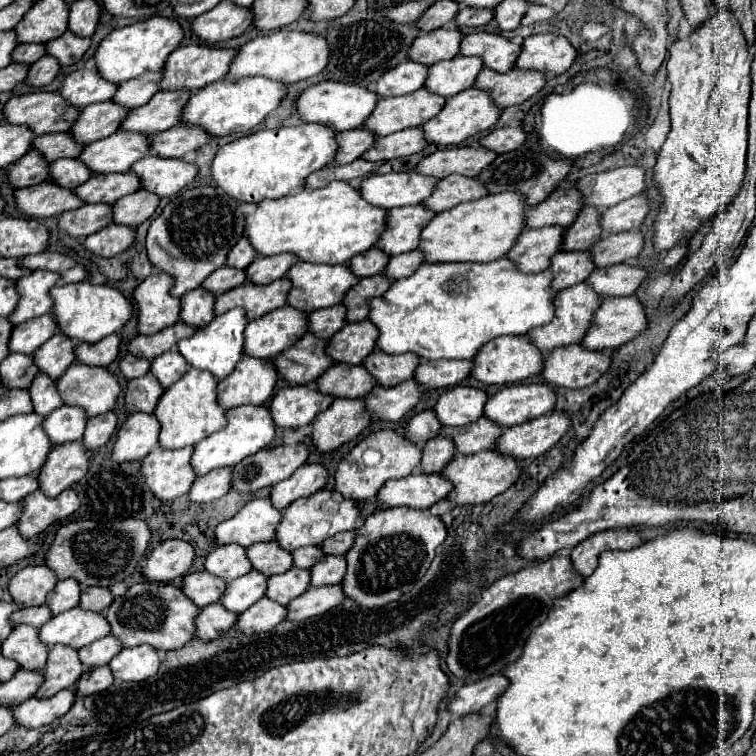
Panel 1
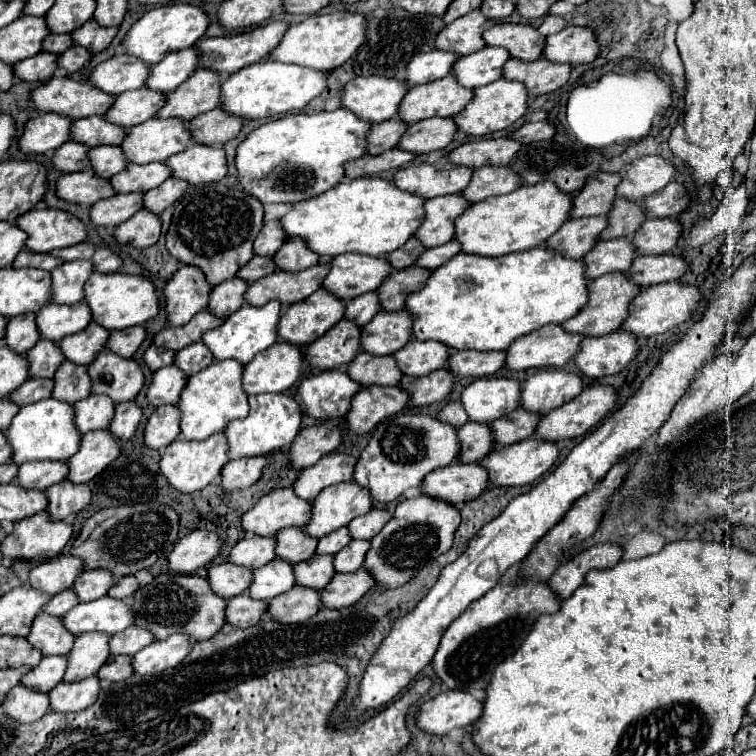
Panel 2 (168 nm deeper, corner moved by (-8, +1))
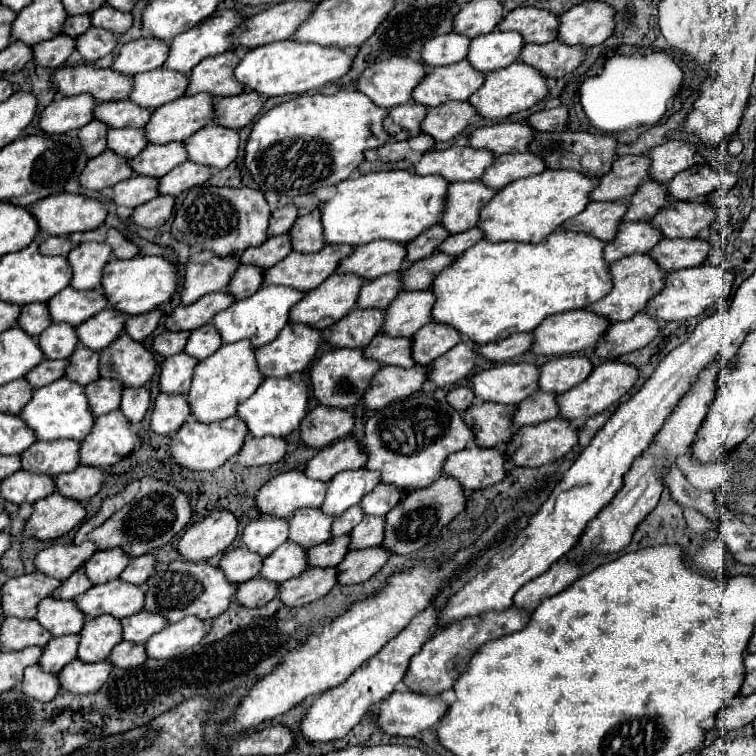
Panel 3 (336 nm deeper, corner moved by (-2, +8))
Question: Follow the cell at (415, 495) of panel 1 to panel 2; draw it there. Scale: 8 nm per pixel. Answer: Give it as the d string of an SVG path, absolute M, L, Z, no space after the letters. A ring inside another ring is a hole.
M452 463L428 473L422 489L426 495L460 505L480 497L488 489L488 473L478 463Z

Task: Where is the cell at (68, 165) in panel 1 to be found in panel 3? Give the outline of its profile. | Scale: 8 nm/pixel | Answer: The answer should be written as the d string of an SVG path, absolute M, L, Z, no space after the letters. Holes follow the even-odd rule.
M120 128L120 130L108 130L106 148L110 148L114 154L122 158L134 158L140 154L140 150L146 146L146 138L142 128Z

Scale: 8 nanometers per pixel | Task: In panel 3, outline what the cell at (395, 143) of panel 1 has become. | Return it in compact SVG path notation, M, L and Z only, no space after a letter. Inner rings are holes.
M446 102L442 106L428 108L420 130L432 136L436 142L446 142L462 132L474 114L476 112L472 106L468 106L468 102Z

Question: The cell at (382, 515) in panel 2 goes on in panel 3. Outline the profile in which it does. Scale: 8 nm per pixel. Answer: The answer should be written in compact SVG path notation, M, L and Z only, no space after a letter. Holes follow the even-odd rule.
M378 484L370 494L366 494L360 502L366 516L386 516L388 510L392 510L400 498L404 496L404 490L396 486L384 486Z

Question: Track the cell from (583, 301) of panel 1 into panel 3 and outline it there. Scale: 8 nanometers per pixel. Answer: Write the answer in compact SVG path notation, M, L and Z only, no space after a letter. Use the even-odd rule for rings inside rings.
M634 254L634 256L626 256L614 264L610 264L608 274L612 276L612 290L610 294L606 294L602 300L594 302L592 306L588 306L590 312L598 314L600 318L606 318L608 322L618 322L618 320L630 320L634 314L642 312L648 298L652 298L656 292L660 292L664 288L664 272L660 268L656 268L656 264L644 254Z

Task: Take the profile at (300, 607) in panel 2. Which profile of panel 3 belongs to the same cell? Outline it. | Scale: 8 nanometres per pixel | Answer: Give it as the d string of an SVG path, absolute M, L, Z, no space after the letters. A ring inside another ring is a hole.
M308 568L300 576L286 580L278 588L278 598L284 606L304 606L326 596L336 586L336 568Z

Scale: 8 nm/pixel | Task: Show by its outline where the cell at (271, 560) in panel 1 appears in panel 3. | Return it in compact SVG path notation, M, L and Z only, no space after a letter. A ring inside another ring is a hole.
M300 508L288 518L288 530L290 530L288 540L308 550L330 538L330 524L332 518L324 516L318 508L316 510Z

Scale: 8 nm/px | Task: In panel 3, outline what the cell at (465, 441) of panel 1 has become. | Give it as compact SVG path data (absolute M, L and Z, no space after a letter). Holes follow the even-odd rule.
M542 390L530 394L524 402L514 412L512 424L514 428L526 426L526 424L538 424L546 422L546 418L556 418L558 416L558 404L556 404L556 394L544 394Z

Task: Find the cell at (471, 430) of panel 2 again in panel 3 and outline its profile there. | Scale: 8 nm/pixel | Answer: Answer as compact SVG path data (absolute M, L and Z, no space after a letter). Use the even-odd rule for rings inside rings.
M472 404L464 412L464 422L472 428L474 440L480 448L504 448L504 442L512 436L514 406L504 404Z

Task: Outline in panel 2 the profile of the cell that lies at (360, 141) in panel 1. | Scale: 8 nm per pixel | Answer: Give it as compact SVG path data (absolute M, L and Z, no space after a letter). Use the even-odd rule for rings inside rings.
M398 117L376 123L372 127L372 131L368 133L368 153L380 155L388 149L394 149L398 145L400 137L406 133L406 129L408 129L408 123L400 121Z

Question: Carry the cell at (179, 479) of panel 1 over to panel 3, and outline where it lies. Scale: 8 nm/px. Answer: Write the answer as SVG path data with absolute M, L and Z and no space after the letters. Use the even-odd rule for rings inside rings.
M230 416L222 422L212 422L212 424L202 424L196 420L186 420L182 428L176 432L176 436L170 442L170 456L180 468L192 470L192 472L202 472L202 470L216 470L220 468L230 456L234 456L240 446L244 444L246 438L246 426L240 422L240 418Z

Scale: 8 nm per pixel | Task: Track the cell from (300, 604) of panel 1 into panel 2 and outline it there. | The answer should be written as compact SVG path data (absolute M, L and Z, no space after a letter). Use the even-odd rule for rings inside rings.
M364 567L356 573L336 573L328 587L322 589L322 605L328 609L350 607L374 585L374 577Z

